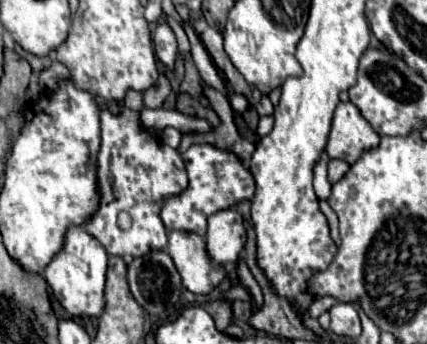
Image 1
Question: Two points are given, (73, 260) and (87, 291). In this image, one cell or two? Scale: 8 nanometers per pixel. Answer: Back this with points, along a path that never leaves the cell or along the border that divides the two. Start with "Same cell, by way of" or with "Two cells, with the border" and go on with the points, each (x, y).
Same cell, by way of (68, 263)

